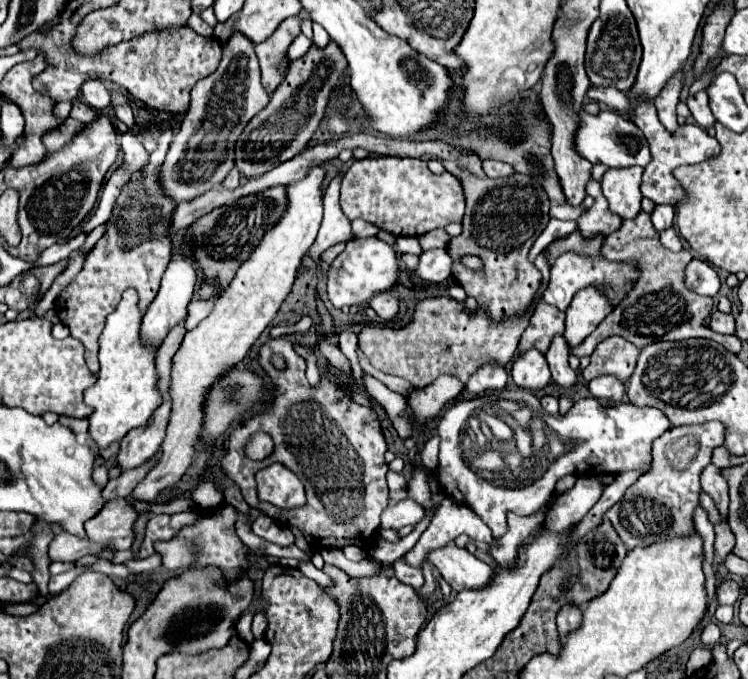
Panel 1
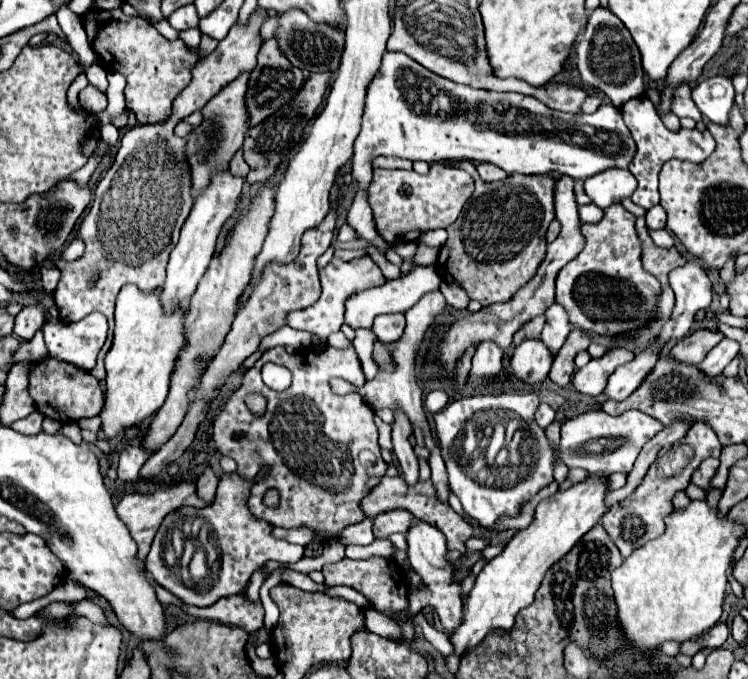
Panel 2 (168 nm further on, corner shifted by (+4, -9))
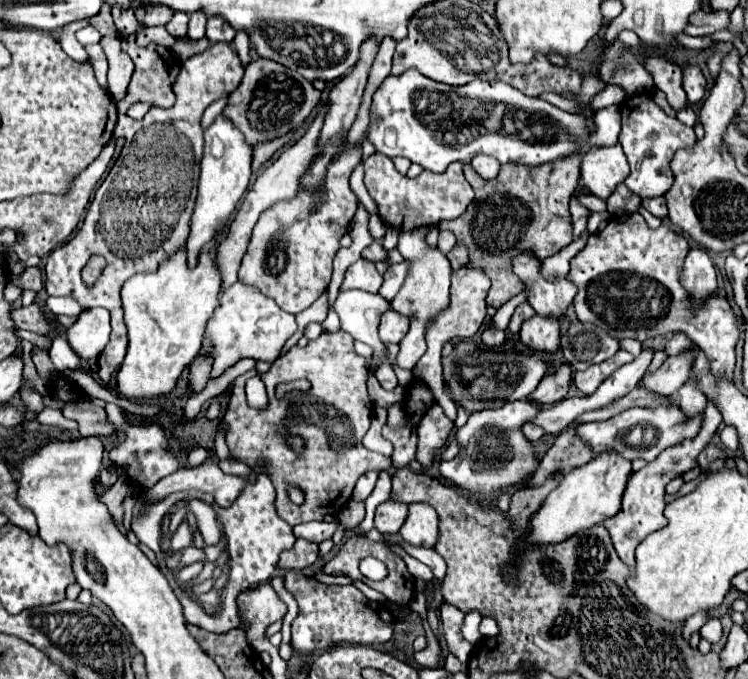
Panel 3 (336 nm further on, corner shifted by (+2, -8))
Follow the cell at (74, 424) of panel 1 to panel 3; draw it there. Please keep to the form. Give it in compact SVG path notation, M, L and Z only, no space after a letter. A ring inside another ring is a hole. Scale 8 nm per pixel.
M84 401L66 403L62 413L64 413L64 417L68 417L80 425L78 427L80 437L89 437L90 435L100 437L100 435L110 435L116 431L116 427L112 427L106 421L104 409L96 407L92 403L84 403Z

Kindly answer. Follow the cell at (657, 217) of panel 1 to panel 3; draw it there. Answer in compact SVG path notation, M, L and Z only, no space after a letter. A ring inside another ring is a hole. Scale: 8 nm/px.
M656 197L656 199L644 199L642 207L646 211L650 211L652 215L656 215L658 219L668 217L668 207L666 207L666 199L664 197Z

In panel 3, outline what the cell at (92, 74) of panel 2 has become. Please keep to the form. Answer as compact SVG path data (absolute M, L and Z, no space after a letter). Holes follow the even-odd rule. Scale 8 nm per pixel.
M88 19L72 22L70 25L64 27L64 35L60 37L60 45L62 45L62 49L64 49L72 59L82 61L82 63L88 59L88 53L86 53L84 47L78 43L78 39L74 37L74 33L76 33L78 29L86 27L88 24Z

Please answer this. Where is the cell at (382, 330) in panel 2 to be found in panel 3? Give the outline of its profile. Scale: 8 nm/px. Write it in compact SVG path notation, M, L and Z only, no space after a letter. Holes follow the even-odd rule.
M390 309L380 319L380 339L384 343L400 343L402 337L408 333L408 319L398 311Z

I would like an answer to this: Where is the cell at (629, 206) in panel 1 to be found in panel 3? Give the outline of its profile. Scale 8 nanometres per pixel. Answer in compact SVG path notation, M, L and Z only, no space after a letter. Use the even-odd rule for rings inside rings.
M620 145L592 149L582 159L582 185L588 193L608 199L614 189L626 181L630 167Z

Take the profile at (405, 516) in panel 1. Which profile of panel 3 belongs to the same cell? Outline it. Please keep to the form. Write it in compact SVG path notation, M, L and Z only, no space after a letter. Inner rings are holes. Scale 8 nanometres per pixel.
M384 501L376 509L374 525L380 533L398 533L406 521L406 513L408 513L408 505Z

